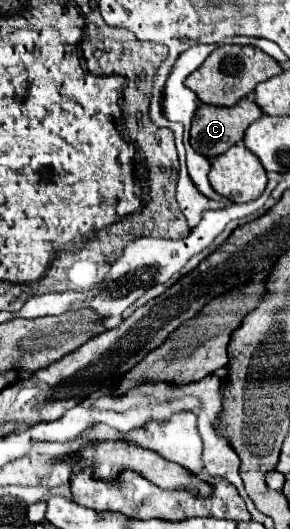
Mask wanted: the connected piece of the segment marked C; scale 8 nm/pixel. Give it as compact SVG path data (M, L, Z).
M243 98L241 102L237 102L235 106L229 106L229 108L199 104L199 110L197 110L197 114L193 118L193 126L191 126L191 146L201 156L213 160L215 156L229 150L233 144L239 144L243 140L247 126L253 124L255 120L259 120L261 116L263 116L261 108L251 98Z

